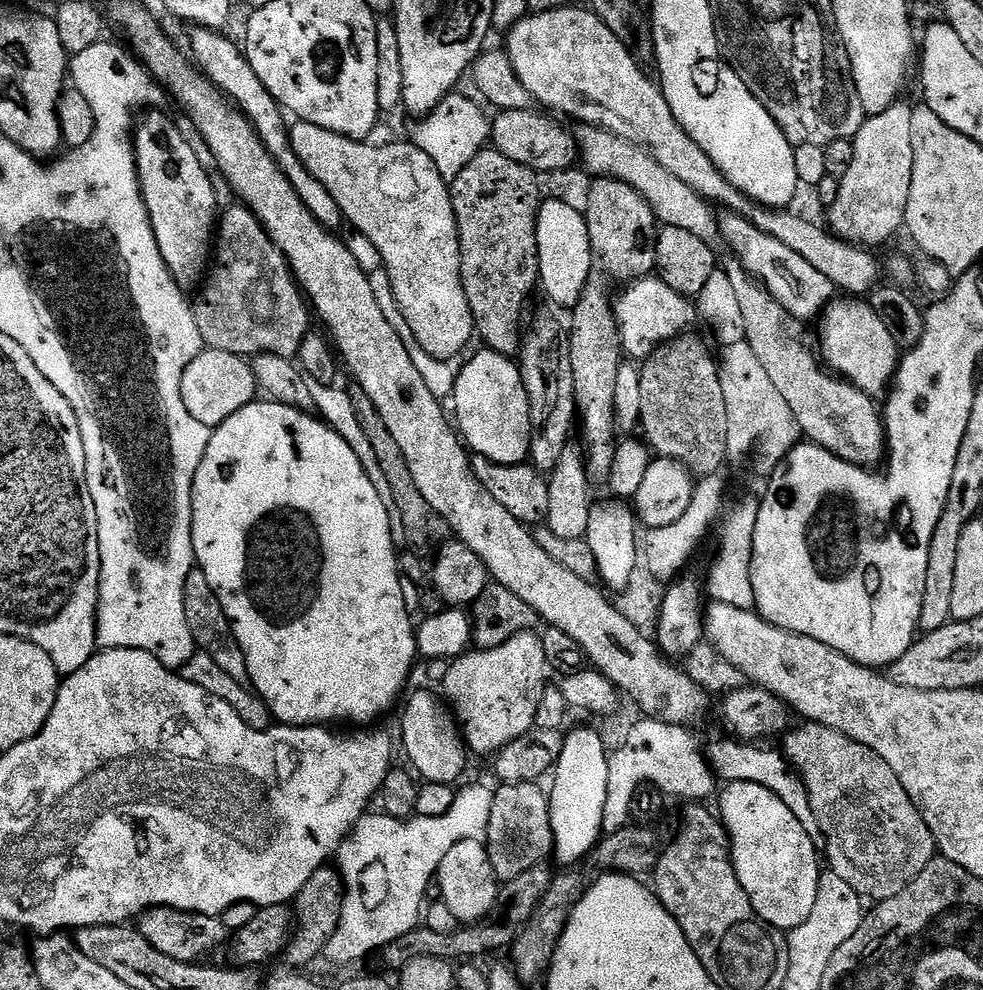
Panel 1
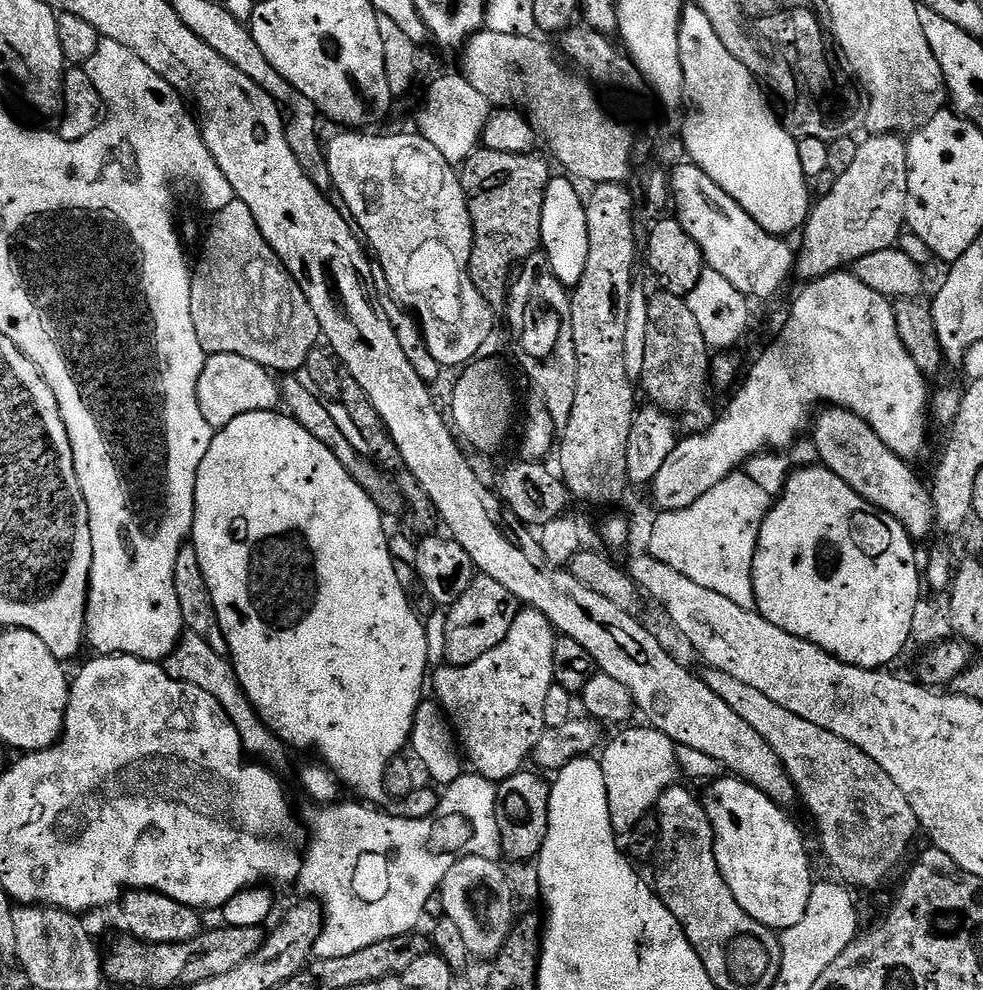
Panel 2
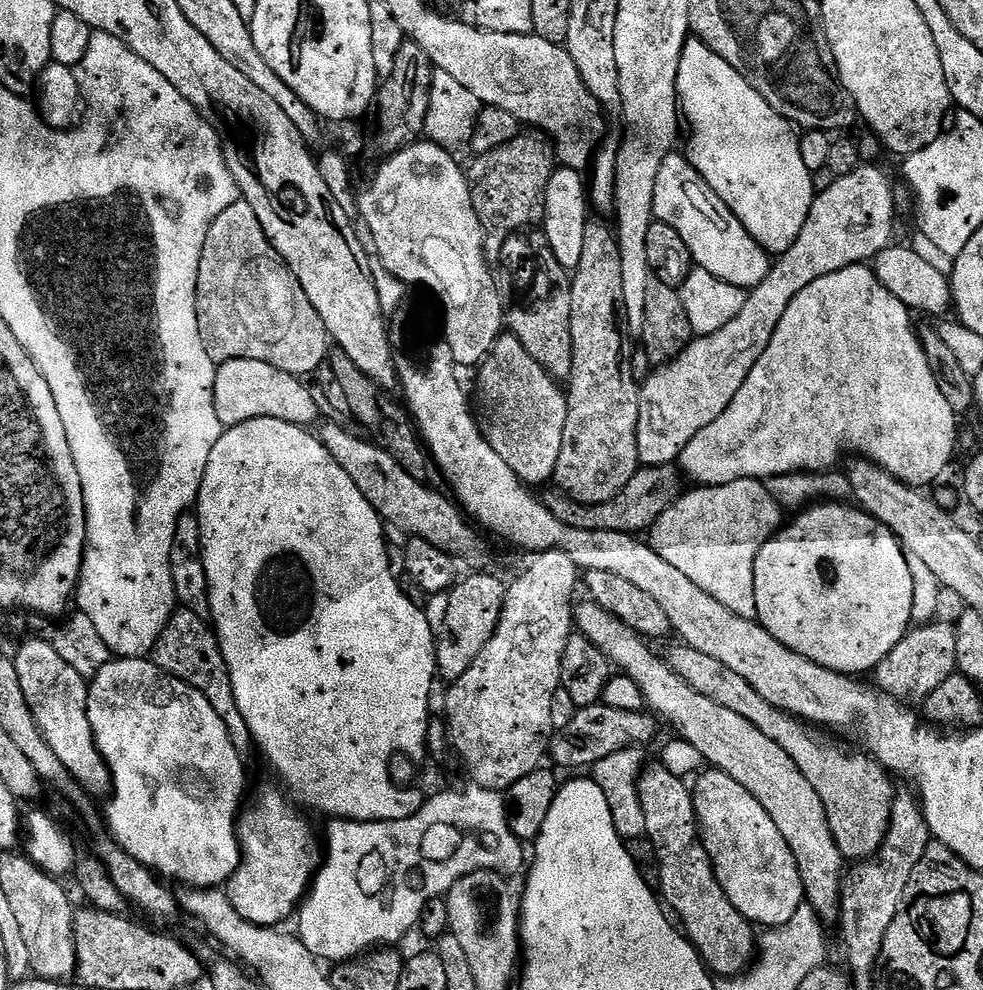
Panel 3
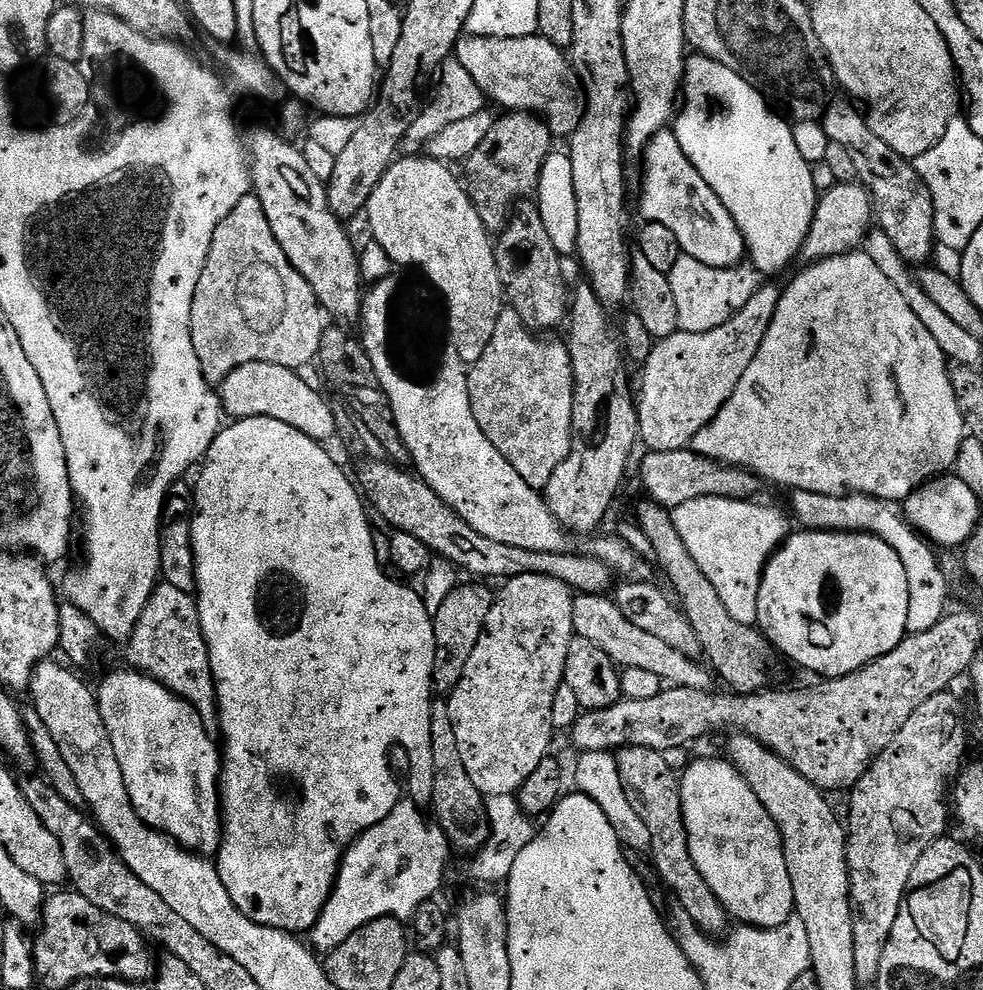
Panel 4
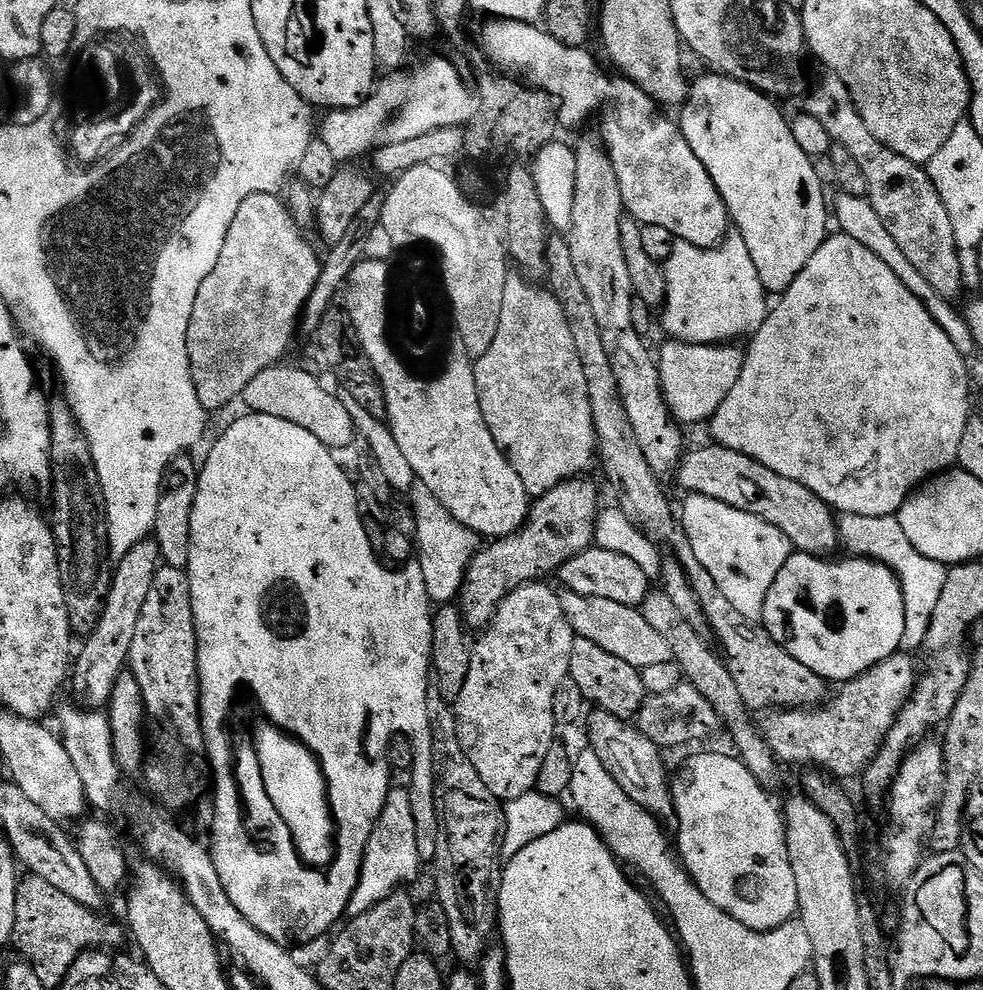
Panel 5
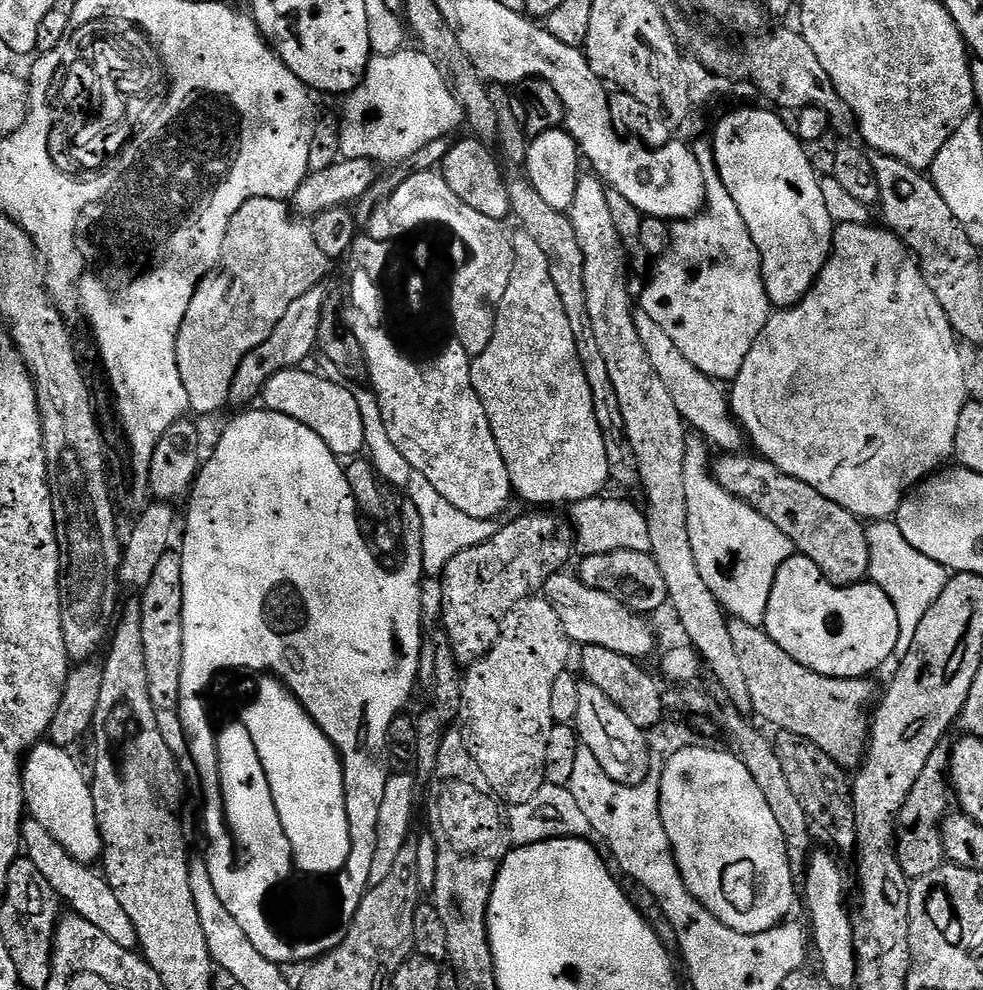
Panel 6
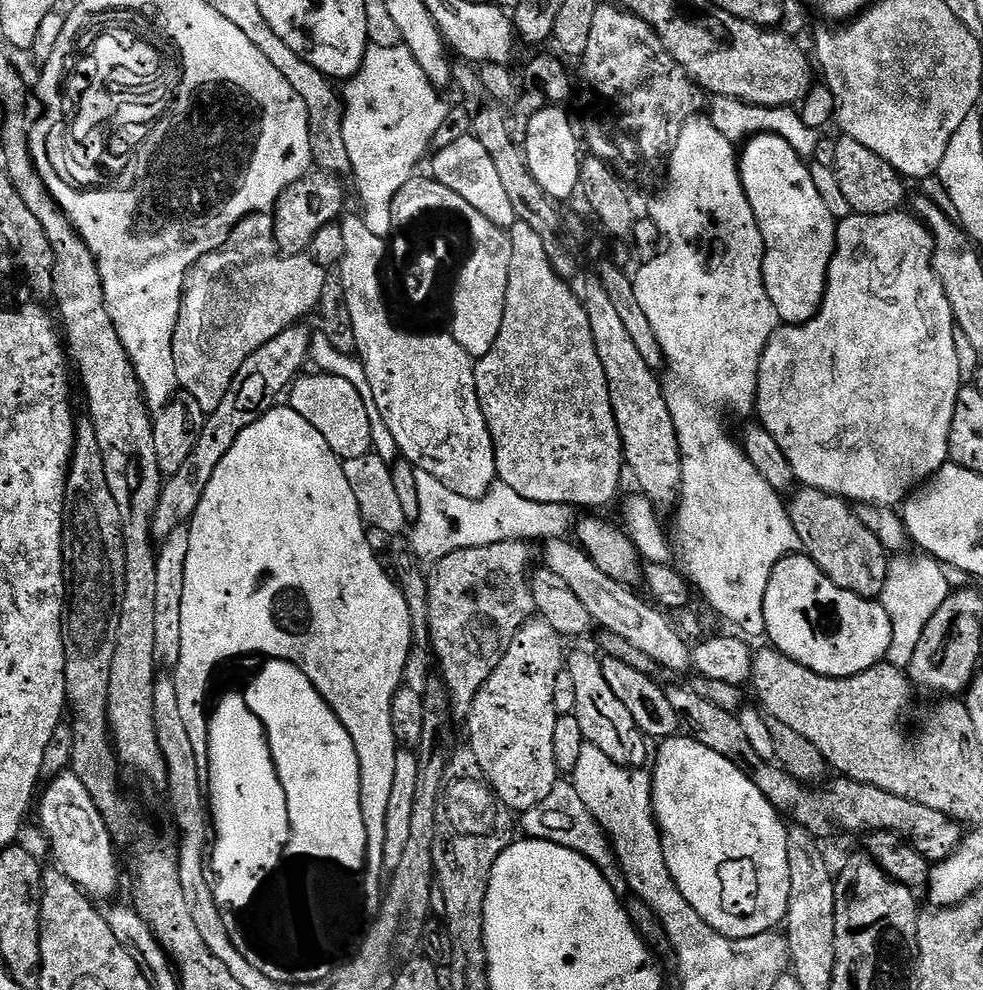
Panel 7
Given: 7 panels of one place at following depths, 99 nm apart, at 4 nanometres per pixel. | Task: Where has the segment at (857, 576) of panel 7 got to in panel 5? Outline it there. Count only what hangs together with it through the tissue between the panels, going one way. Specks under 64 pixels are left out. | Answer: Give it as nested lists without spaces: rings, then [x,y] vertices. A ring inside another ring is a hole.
[[[708,442],[705,448],[685,451],[680,467],[674,473],[674,480],[685,488],[685,493],[714,498],[734,510],[762,518],[770,522],[770,526],[778,526],[778,530],[790,538],[796,552],[828,558],[833,555],[831,552],[835,548],[841,547],[840,531],[836,529],[837,517],[833,509],[822,502],[822,498],[818,498],[818,494],[806,490],[802,482],[794,482],[794,478],[782,478],[782,474],[774,474],[774,470],[762,466],[762,462],[746,454],[738,454],[738,450]]]

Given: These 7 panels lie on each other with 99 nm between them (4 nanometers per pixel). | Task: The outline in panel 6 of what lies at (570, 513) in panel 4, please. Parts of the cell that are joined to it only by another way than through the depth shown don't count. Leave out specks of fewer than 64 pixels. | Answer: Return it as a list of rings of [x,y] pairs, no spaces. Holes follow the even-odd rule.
[[[532,510],[529,516],[520,516],[508,525],[497,527],[496,533],[486,542],[478,546],[470,546],[462,550],[462,554],[454,554],[439,577],[440,612],[444,615],[442,630],[448,636],[456,662],[461,666],[471,666],[487,654],[498,642],[500,627],[514,606],[523,600],[531,600],[543,593],[544,584],[554,573],[561,571],[564,564],[574,556],[574,532],[567,523],[560,524],[556,516],[547,516],[547,511]]]

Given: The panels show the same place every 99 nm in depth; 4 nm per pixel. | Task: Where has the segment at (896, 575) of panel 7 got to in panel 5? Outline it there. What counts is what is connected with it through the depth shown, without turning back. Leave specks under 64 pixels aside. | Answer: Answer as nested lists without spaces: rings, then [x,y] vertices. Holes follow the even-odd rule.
[[[843,514],[836,521],[836,529],[840,531],[843,551],[848,551],[845,553],[884,564],[898,578],[906,610],[906,630],[902,633],[900,647],[909,654],[915,653],[915,648],[923,649],[926,630],[930,628],[930,618],[934,618],[934,609],[938,606],[942,586],[946,586],[948,568],[934,562],[934,558],[926,558],[926,554],[918,554],[918,550],[910,546],[910,538],[906,538],[896,516]]]

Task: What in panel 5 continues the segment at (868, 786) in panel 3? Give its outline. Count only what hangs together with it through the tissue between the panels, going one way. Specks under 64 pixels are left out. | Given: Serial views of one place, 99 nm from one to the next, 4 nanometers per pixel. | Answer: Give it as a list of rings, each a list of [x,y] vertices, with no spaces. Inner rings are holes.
[[[564,590],[559,593],[562,610],[577,636],[602,646],[614,658],[630,662],[630,666],[643,670],[646,666],[659,666],[662,662],[673,662],[672,651],[668,643],[650,627],[650,622],[639,608],[622,606],[622,602],[609,602],[606,598],[582,598],[582,594]]]

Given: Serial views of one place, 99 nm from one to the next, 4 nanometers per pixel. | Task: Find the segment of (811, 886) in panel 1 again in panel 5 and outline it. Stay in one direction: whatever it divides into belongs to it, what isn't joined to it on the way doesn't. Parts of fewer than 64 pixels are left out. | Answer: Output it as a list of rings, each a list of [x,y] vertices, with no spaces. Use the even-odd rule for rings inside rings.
[[[700,752],[690,757],[674,772],[670,783],[676,807],[674,820],[680,823],[678,859],[698,890],[706,894],[718,910],[756,932],[771,932],[789,923],[800,906],[798,882],[794,882],[794,870],[790,866],[784,818],[778,804],[768,797],[771,796],[769,789],[763,788],[735,755],[723,756],[720,752]]]

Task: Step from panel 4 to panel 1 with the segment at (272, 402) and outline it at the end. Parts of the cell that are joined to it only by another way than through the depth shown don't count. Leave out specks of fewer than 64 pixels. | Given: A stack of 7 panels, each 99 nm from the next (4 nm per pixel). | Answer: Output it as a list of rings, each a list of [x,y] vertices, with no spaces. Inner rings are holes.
[[[209,348],[200,352],[182,374],[182,402],[186,402],[186,410],[190,410],[190,414],[202,422],[202,426],[213,430],[226,422],[226,418],[253,403],[257,396],[251,363],[245,357],[226,354],[226,350]]]

